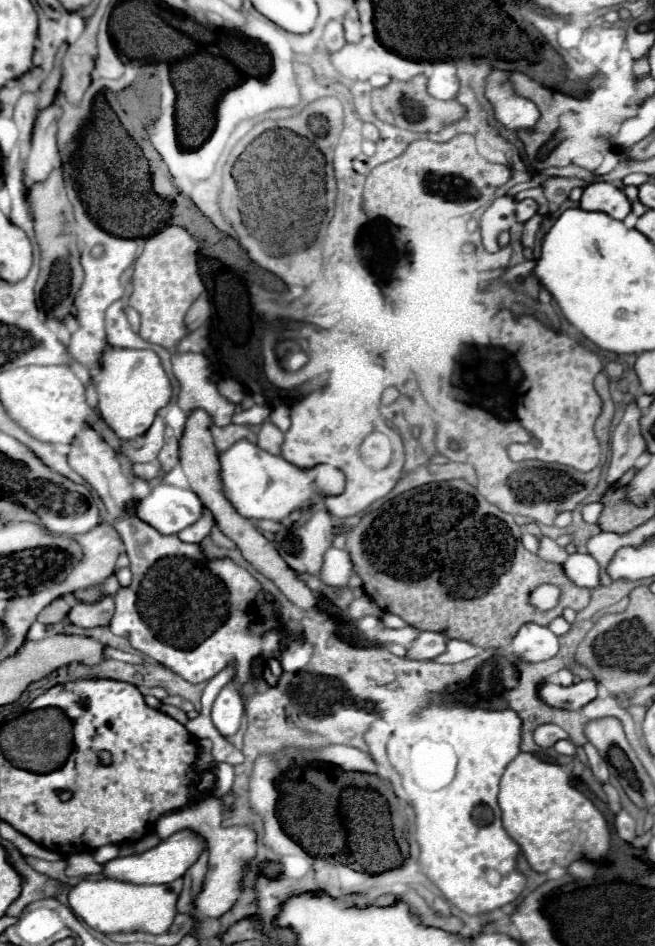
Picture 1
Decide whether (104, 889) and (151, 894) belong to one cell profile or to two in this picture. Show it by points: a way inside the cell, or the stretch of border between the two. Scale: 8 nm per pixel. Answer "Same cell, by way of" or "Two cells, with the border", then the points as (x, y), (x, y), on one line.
Same cell, by way of (127, 891)

